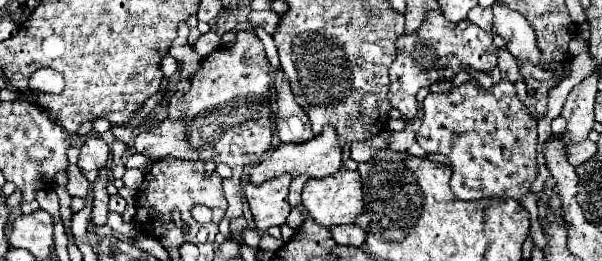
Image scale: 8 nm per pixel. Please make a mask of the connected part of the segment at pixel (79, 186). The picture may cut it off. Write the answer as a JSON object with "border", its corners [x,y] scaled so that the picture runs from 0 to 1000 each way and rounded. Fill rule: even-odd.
{"border":[[[118,563],[115,571],[115,701],[111,701],[111,739],[118,755],[135,755],[141,762],[145,732],[148,732],[148,709],[145,709],[145,686],[138,678],[138,663],[131,663],[131,640],[128,640],[128,602],[131,602],[131,563]]]}

